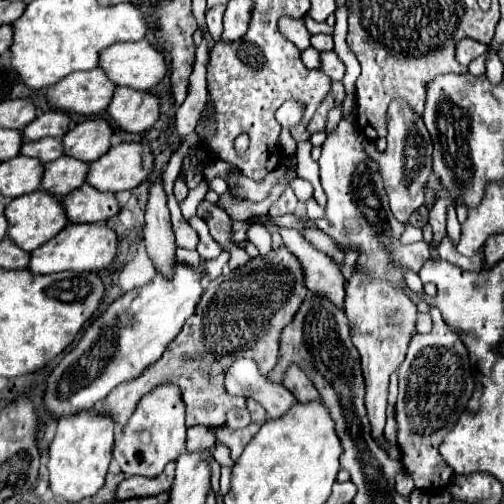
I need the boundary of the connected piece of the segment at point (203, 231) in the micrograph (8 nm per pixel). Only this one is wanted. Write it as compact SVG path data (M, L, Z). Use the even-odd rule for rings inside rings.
M193 216L193 218L189 220L189 224L191 224L191 226L197 230L197 234L199 234L199 244L197 244L199 256L201 256L203 260L217 258L217 256L221 254L221 248L219 248L219 244L211 238L207 224L205 224L199 216Z

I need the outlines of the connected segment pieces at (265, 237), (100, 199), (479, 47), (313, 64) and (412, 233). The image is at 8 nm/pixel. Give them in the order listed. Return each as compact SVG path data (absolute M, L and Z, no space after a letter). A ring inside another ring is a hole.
M255 224L249 228L247 232L247 238L257 246L257 248L271 248L271 232L261 226L261 224Z
M89 184L61 198L67 220L73 224L97 224L119 212L119 204L111 192L99 192Z
M463 38L463 40L459 40L459 42L457 42L457 48L455 48L455 58L457 58L457 62L459 62L459 64L467 66L471 60L475 60L475 58L477 58L479 54L483 54L485 50L487 50L487 46L485 46L485 44Z
M313 46L303 50L301 58L303 58L303 64L307 64L307 68L319 68L319 52Z
M407 226L403 236L401 236L401 244L411 244L411 242L419 242L423 240L423 234L421 234L421 228L415 228L415 226Z

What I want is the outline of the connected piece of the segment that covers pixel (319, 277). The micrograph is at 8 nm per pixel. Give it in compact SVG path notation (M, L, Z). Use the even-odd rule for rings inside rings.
M267 226L271 232L281 232L285 246L299 258L305 270L305 286L319 296L327 296L329 302L343 308L345 298L345 278L337 264L325 256L323 252L315 250L297 230L283 230L275 226Z

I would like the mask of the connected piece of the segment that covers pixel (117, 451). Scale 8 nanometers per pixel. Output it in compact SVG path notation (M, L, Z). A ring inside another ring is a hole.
M159 384L139 400L133 416L127 420L113 446L113 458L127 476L155 478L165 470L167 462L179 458L185 448L185 430L185 404L181 400L181 390L175 388L175 384Z

